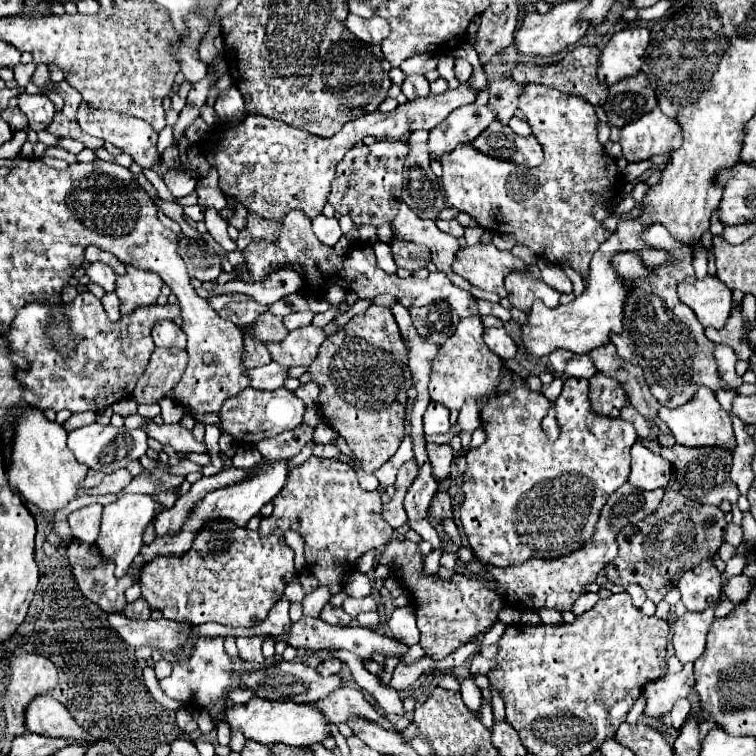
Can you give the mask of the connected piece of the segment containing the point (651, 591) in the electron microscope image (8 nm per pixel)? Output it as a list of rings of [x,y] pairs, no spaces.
[[[666,490],[658,510],[640,524],[620,530],[620,552],[614,562],[606,566],[606,576],[612,584],[628,586],[640,584],[652,602],[660,602],[682,578],[682,574],[702,560],[710,558],[722,544],[726,520],[720,508],[696,504],[680,492]]]

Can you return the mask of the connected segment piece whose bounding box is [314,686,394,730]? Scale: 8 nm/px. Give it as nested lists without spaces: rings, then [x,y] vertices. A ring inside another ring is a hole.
[[[342,686],[336,692],[328,694],[326,698],[314,702],[314,706],[332,724],[342,724],[350,716],[364,716],[388,730],[394,730],[394,726],[384,718],[384,714],[380,710],[376,710],[370,702],[366,702],[366,698],[362,696],[360,690],[354,690],[348,686]]]

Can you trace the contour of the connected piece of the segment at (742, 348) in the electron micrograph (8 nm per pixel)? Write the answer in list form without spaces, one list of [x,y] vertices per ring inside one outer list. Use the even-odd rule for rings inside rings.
[[[732,310],[726,326],[722,330],[708,328],[706,330],[706,338],[712,340],[714,344],[726,344],[726,346],[730,346],[736,352],[738,360],[748,360],[752,356],[752,348],[744,340],[744,336],[748,334],[748,330],[744,330],[742,326],[744,326],[742,312],[740,310]]]

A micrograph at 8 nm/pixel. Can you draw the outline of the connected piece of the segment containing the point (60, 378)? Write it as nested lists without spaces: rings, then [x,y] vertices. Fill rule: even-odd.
[[[82,290],[72,302],[66,304],[66,318],[74,330],[74,340],[76,340],[76,352],[70,356],[70,358],[62,358],[52,342],[48,340],[46,336],[46,326],[50,324],[50,318],[48,318],[48,308],[42,306],[42,304],[28,304],[24,306],[18,316],[14,318],[12,326],[10,326],[10,332],[8,332],[8,348],[12,352],[12,362],[16,364],[16,380],[20,380],[20,384],[24,384],[24,388],[28,392],[24,392],[22,400],[28,402],[30,406],[34,408],[40,408],[40,410],[70,410],[72,414],[78,414],[78,412],[102,412],[106,410],[108,406],[112,406],[114,402],[122,400],[122,398],[128,398],[138,376],[142,376],[148,360],[150,360],[150,354],[154,352],[154,342],[152,342],[152,336],[150,336],[150,330],[154,326],[156,320],[162,320],[162,318],[178,318],[180,314],[180,308],[178,304],[164,304],[164,306],[148,306],[148,308],[138,308],[136,312],[132,312],[132,316],[122,316],[118,322],[110,322],[100,300],[90,294],[88,290]]]

